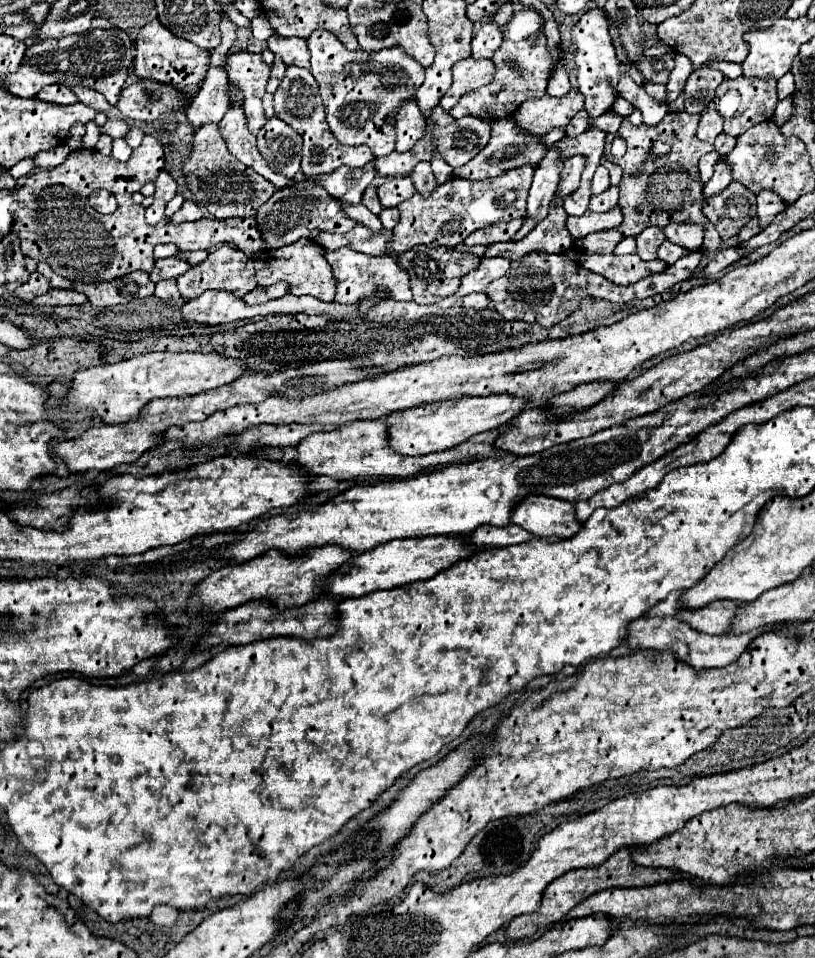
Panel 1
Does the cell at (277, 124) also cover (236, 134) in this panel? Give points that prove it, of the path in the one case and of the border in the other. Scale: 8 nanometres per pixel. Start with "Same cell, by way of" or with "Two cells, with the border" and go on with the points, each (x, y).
Two cells, with the border (256, 134), (258, 151), (261, 153), (261, 156), (267, 161), (267, 164), (275, 172), (281, 173), (284, 177), (296, 178)

